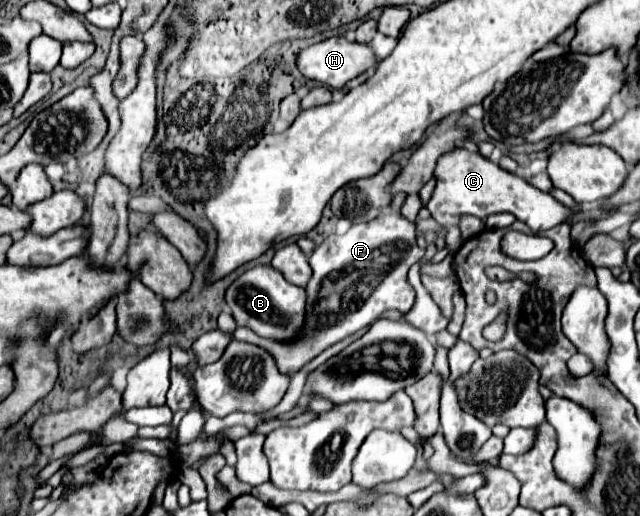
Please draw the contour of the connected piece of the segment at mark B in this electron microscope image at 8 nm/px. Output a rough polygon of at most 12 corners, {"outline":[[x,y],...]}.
{"outline":[[272,265],[226,291],[240,327],[278,341],[302,325],[304,289]]}

